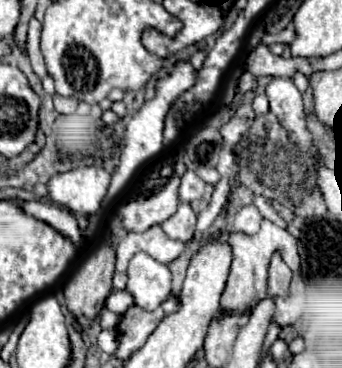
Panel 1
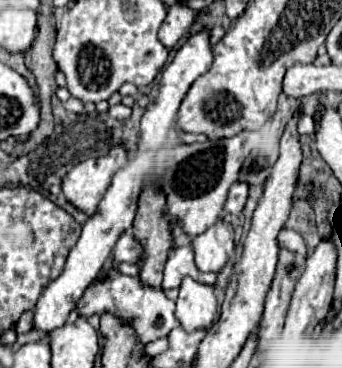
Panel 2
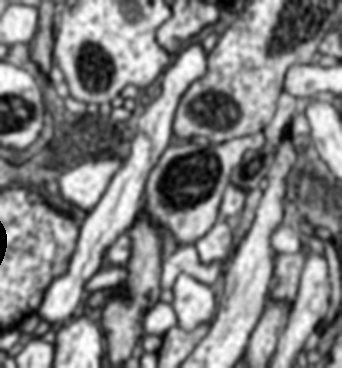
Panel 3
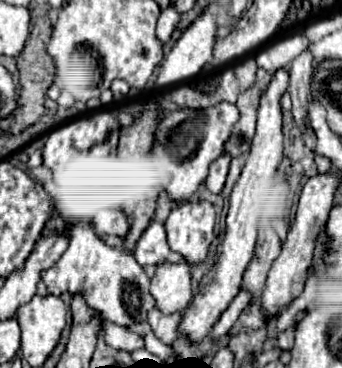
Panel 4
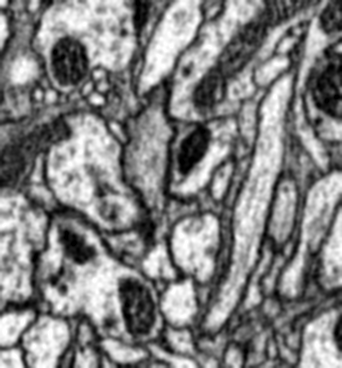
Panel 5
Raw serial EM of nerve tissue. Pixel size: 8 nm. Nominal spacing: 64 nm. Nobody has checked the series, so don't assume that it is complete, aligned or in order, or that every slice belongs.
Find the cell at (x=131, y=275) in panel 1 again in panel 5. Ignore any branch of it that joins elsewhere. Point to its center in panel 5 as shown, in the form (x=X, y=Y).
(x=178, y=302)

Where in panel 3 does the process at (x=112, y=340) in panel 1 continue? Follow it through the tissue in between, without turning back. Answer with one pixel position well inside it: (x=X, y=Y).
(x=149, y=361)

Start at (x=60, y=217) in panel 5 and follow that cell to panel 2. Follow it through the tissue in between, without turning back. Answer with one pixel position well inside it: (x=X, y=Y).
(x=153, y=317)

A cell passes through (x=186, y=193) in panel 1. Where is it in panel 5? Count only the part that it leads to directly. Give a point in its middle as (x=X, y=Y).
(x=219, y=187)

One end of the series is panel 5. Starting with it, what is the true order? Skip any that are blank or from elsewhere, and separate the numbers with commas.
5, 4, 2, 3, 1

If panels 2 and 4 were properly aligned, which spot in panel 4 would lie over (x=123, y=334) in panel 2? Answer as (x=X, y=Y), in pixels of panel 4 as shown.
(x=97, y=310)

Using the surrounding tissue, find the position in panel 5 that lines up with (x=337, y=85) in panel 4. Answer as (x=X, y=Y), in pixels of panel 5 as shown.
(x=336, y=93)

